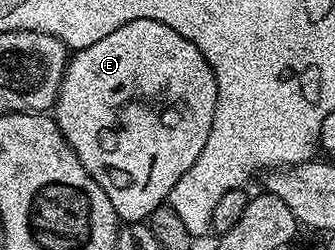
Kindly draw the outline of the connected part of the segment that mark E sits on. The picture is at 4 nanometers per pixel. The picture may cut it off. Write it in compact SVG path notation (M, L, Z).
M132 19L92 47L77 50L66 62L66 74L52 110L64 139L68 139L88 175L108 195L108 203L122 223L145 222L156 207L167 204L180 175L200 159L215 115L216 75L212 75L208 59L200 55L196 43L188 43L180 31L172 31L156 19Z

